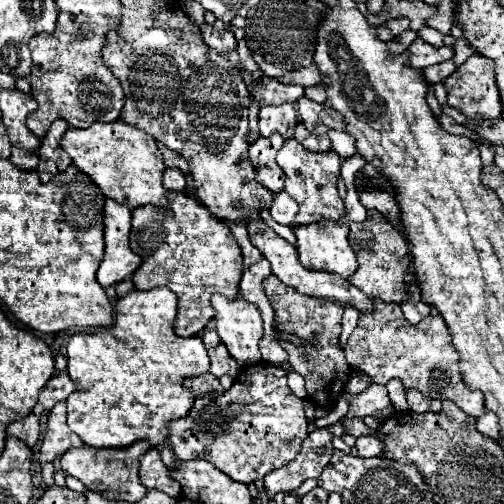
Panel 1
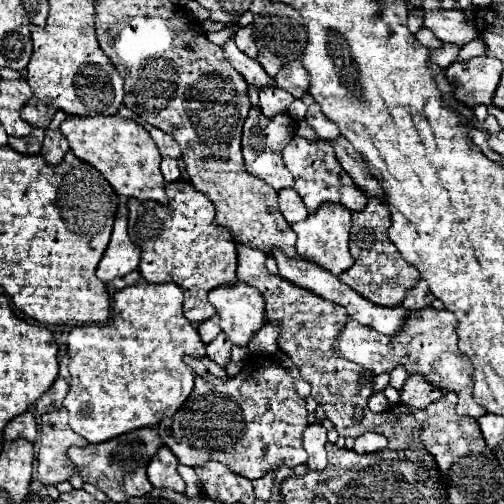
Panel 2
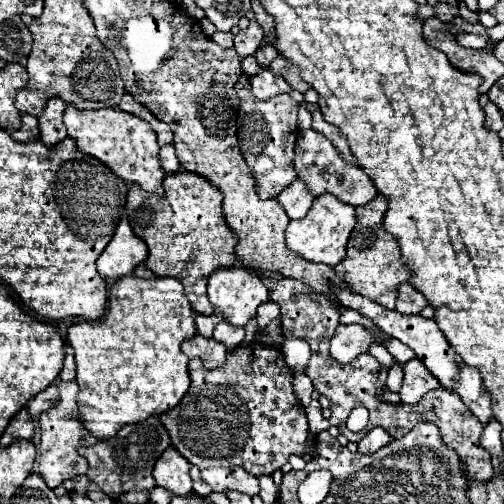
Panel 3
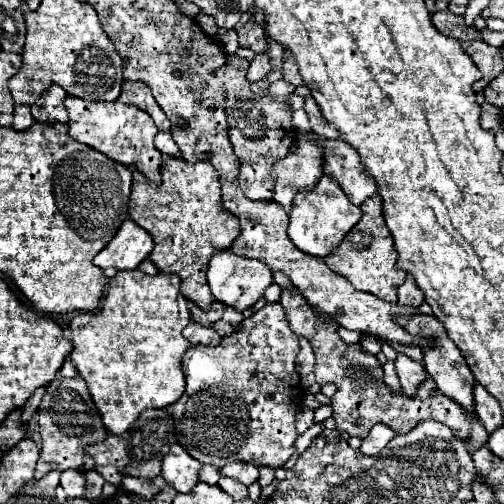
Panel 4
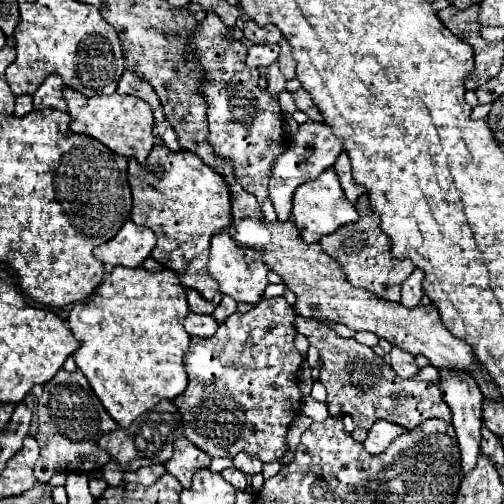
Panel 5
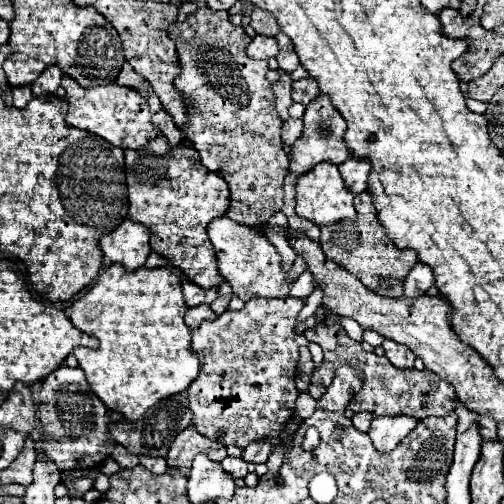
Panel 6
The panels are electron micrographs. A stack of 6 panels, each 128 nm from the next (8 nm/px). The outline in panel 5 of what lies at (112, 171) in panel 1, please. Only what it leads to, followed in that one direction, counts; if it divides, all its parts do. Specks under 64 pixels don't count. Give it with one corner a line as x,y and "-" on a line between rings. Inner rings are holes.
64,88
64,98
68,102
70,130
74,134
86,134
90,138
96,138
112,152
124,158
136,158
140,164
144,164
150,150
162,144
162,140
152,134
154,118
152,118
152,110
148,108
148,104
144,104
144,100
138,100
134,96
122,96
118,92
112,96
102,94
102,96
86,98
80,92
74,92
72,88

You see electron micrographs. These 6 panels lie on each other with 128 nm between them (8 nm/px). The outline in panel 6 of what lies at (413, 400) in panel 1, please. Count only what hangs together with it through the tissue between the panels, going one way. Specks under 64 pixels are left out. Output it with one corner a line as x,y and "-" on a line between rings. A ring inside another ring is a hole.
384,340
382,348
386,350
386,358
400,370
412,370
414,368
414,360
416,356
410,352
408,346
402,346
402,344
396,344
392,340

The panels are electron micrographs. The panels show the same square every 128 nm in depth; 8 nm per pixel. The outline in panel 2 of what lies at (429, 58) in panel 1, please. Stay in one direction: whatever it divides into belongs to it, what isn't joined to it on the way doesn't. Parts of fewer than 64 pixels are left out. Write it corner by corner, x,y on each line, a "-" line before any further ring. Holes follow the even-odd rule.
442,44
440,50
436,50
436,52
430,50
430,62
438,64
440,68
446,68
448,64
452,64
456,60
458,52
460,52
460,46
456,48
456,44

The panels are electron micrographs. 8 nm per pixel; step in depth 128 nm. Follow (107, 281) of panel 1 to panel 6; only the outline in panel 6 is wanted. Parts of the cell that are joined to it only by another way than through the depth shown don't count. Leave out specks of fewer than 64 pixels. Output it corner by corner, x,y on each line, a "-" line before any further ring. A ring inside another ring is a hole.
124,220
114,232
104,236
98,244
106,260
122,264
126,270
138,270
146,264
150,254
150,232
144,224

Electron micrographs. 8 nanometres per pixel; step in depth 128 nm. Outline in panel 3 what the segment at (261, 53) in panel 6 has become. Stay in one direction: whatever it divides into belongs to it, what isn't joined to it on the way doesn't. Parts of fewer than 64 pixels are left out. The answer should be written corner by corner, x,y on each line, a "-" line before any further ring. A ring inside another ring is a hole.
262,70
258,76
254,76
250,80
250,86
252,86
252,94
258,100
270,100
270,98
274,98
278,94
292,92
288,82
280,80
280,76
274,76
270,70

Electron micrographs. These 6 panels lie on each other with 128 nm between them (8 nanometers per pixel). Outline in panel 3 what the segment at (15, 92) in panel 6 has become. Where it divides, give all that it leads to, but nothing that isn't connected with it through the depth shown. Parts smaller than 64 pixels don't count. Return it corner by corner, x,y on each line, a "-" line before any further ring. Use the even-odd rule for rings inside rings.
22,114
22,128
10,134
16,142
34,142
38,138
38,118

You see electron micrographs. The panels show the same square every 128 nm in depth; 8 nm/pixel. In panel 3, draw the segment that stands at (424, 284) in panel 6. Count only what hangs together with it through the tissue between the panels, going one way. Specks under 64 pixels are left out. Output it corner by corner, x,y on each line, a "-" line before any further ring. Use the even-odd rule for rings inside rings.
408,282
400,284
400,290
398,290
398,304
396,304
396,310
402,312
402,314
420,314
422,308
428,306
428,300

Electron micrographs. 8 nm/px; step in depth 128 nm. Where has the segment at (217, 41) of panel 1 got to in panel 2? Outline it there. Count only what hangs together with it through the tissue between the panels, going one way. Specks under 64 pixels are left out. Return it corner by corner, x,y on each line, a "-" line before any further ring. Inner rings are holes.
230,38
226,44
222,44
222,50
224,50
224,58
228,58
228,62
232,64
232,68
236,68
236,72
240,72
244,76
244,80
248,82
248,86
254,86
258,90
260,88
268,88
268,86
276,86
274,78
268,76
264,72
264,68
256,60
244,56
244,52
240,52
236,48
234,38

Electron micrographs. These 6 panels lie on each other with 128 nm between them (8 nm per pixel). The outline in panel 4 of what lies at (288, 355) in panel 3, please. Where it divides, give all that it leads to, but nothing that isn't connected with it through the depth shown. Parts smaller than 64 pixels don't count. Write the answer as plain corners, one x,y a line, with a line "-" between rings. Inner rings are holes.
300,338
300,352
296,356
296,368
302,378
314,370
314,352
312,352
312,346
306,338

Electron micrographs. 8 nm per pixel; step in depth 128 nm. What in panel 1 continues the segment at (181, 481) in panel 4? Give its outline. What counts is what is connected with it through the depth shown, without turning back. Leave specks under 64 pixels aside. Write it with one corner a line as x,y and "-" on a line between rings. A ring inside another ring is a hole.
150,448
146,454
140,456
138,476
142,480
142,486
146,486
148,490
166,492
172,498
180,494
180,484
170,478
170,470
162,464
160,452
156,448

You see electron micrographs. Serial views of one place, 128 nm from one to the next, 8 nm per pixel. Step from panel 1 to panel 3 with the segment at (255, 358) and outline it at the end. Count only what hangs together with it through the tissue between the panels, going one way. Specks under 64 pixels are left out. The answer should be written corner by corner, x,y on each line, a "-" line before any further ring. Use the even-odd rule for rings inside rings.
232,266
208,278
208,298
228,324
246,326
256,316
256,308
268,302
268,290
254,272

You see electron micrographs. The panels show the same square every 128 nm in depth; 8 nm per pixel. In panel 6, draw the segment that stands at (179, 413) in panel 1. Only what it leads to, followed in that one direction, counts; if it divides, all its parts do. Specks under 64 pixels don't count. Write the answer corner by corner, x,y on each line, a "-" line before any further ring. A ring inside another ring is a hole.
112,264
110,268
102,270
94,286
72,304
72,324
100,340
98,348
76,348
74,356
78,358
92,392
126,420
134,422
156,402
184,392
198,376
200,360
196,360
196,354
188,348
190,328
184,324
186,310
188,308
182,296
182,274
176,268
138,268
128,272
122,264

